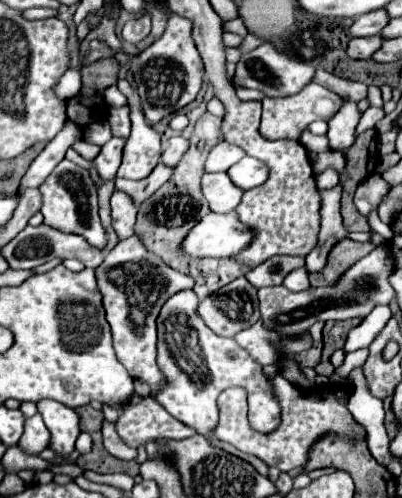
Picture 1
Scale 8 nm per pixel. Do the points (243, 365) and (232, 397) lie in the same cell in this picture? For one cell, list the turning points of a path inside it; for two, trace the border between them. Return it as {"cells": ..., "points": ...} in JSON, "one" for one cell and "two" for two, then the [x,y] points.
{"cells":"two","points":[[214,432],[216,425],[219,423],[218,397],[227,388],[232,387],[244,388],[247,391],[248,421],[251,428],[255,430]]}

